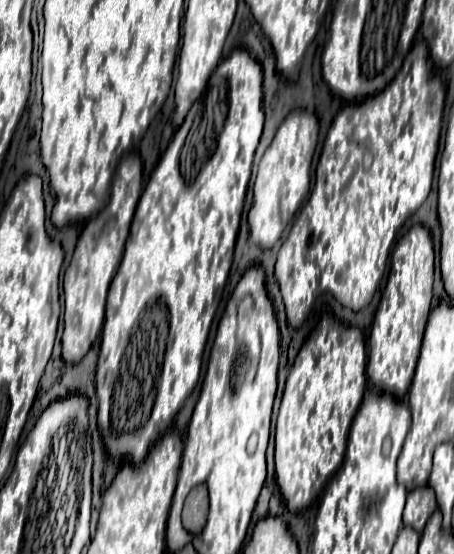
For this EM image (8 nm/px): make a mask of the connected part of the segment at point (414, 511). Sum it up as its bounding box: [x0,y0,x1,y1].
[404,485,436,533]

